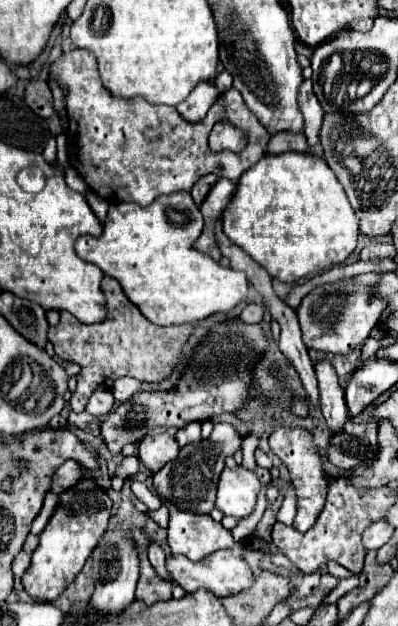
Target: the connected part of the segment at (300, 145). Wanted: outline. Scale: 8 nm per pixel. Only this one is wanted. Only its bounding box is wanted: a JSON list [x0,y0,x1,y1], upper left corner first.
[267,133,309,155]

